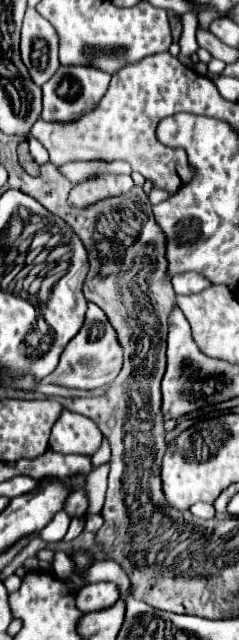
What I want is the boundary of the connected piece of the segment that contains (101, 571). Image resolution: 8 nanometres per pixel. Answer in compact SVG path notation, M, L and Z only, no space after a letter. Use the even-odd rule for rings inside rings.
M99 556L95 560L95 564L87 570L85 584L101 582L101 580L113 580L113 582L117 582L121 594L125 594L125 588L129 588L129 578L127 578L125 570L121 568L121 564L113 564L113 562L115 560L105 560L103 556Z

